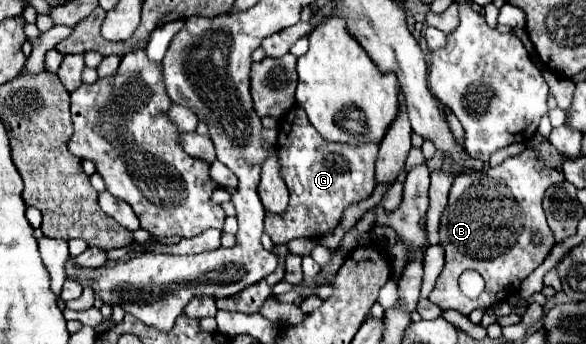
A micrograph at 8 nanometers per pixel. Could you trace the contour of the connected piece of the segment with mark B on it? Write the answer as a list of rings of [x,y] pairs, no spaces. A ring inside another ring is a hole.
[[[540,145],[536,149],[524,149],[520,155],[508,157],[500,165],[488,167],[484,171],[460,173],[454,179],[454,185],[452,185],[450,197],[448,197],[448,205],[440,219],[440,229],[438,229],[440,243],[438,245],[444,249],[446,263],[430,293],[430,301],[436,303],[440,309],[456,309],[462,315],[470,315],[474,309],[486,309],[490,305],[498,305],[498,303],[504,303],[510,297],[514,297],[520,291],[520,283],[546,259],[546,255],[550,253],[550,249],[554,245],[554,233],[550,231],[550,227],[546,223],[546,215],[542,215],[542,195],[544,195],[546,187],[562,181],[562,177],[564,175],[560,169],[560,155],[550,145]],[[494,185],[504,185],[504,189],[502,191],[492,189]],[[532,231],[540,231],[544,235],[544,241],[538,247],[532,245],[532,241],[530,241]],[[466,269],[478,271],[486,281],[486,289],[478,299],[466,299],[460,293],[458,277]]]

